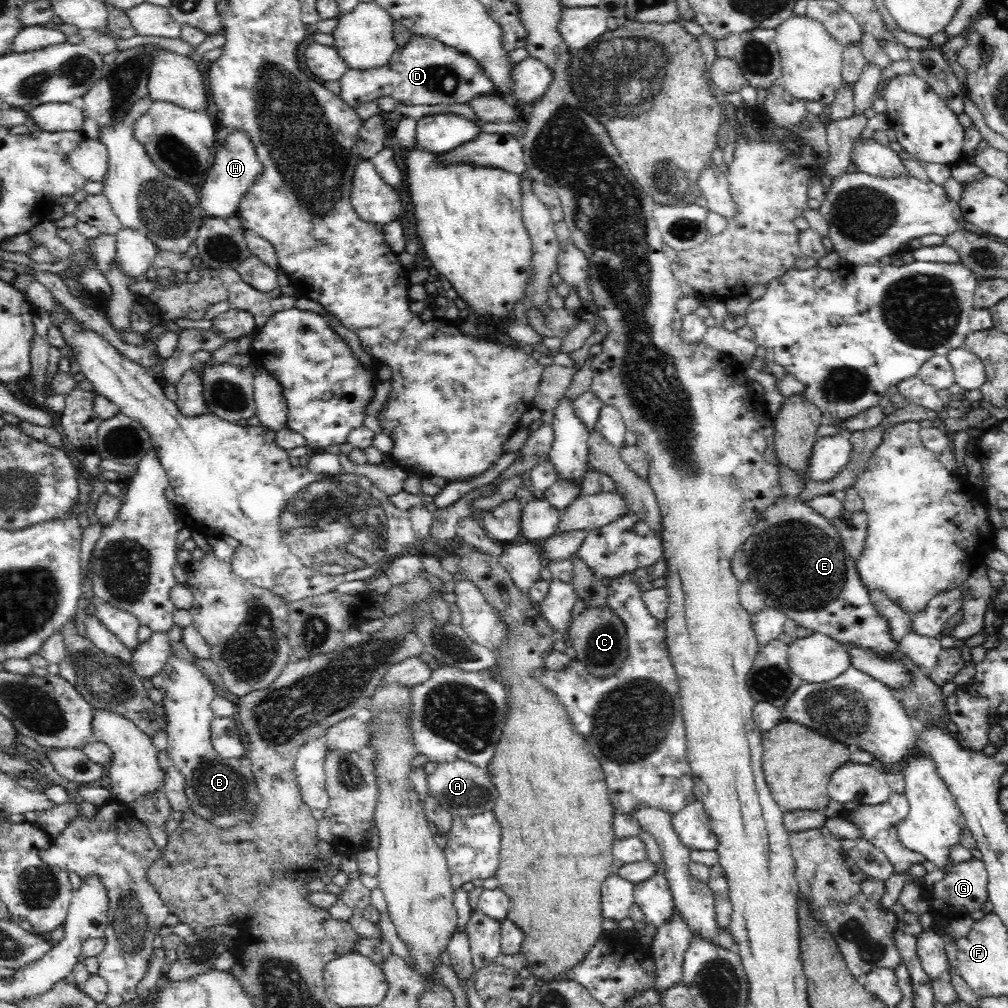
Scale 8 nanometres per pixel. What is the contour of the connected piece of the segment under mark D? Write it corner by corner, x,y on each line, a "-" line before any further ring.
414,34
403,47
397,47
388,64
368,70
350,68
339,78
339,86
339,97
352,108
372,102
380,96
390,96
412,106
464,104
476,96
495,91
494,83
476,59
432,37

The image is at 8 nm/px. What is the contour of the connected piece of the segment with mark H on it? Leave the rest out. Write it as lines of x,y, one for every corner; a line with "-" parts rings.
234,129
234,132
226,138
226,142
218,147
214,165
208,170
202,186
198,188
199,200
205,216
224,220
237,217
238,204
242,196
254,185
262,168
249,135
240,129

